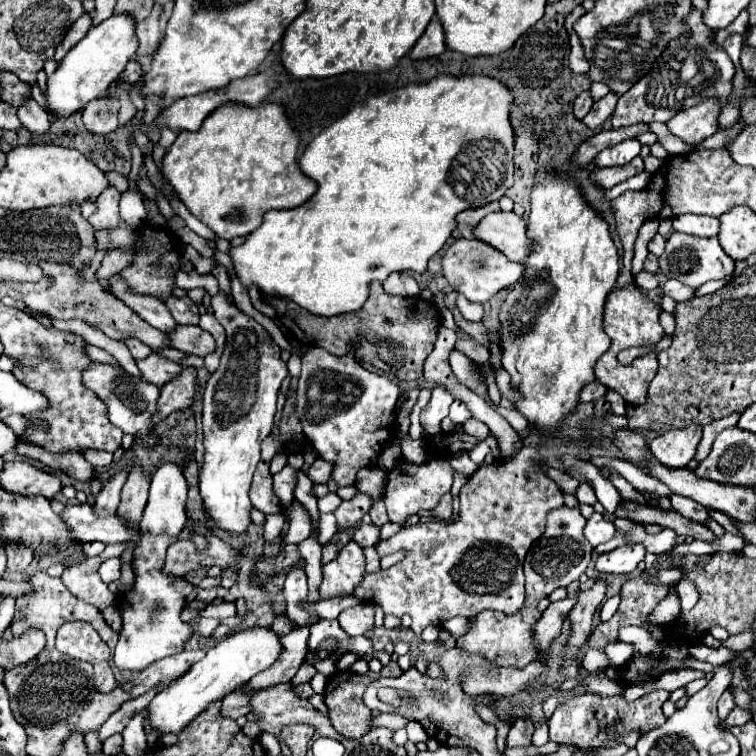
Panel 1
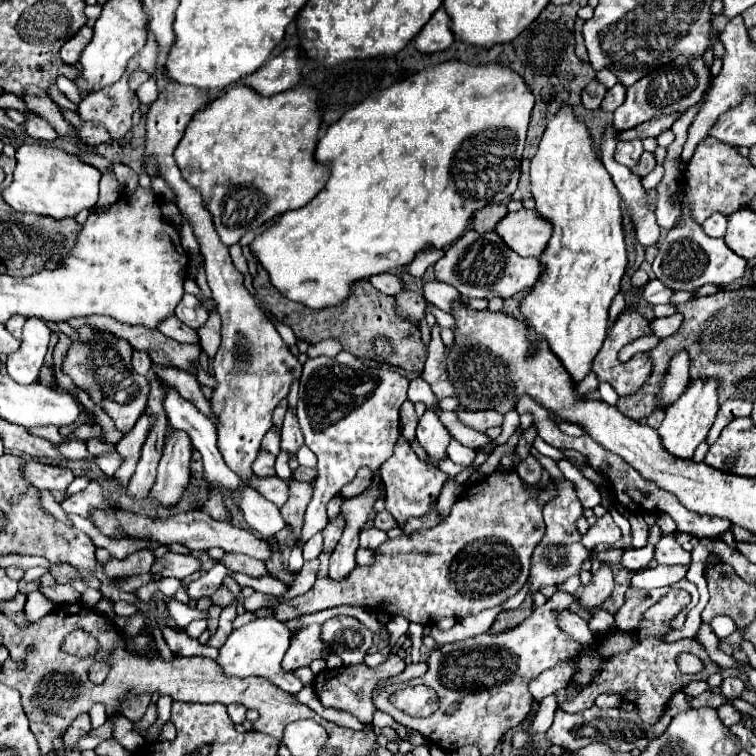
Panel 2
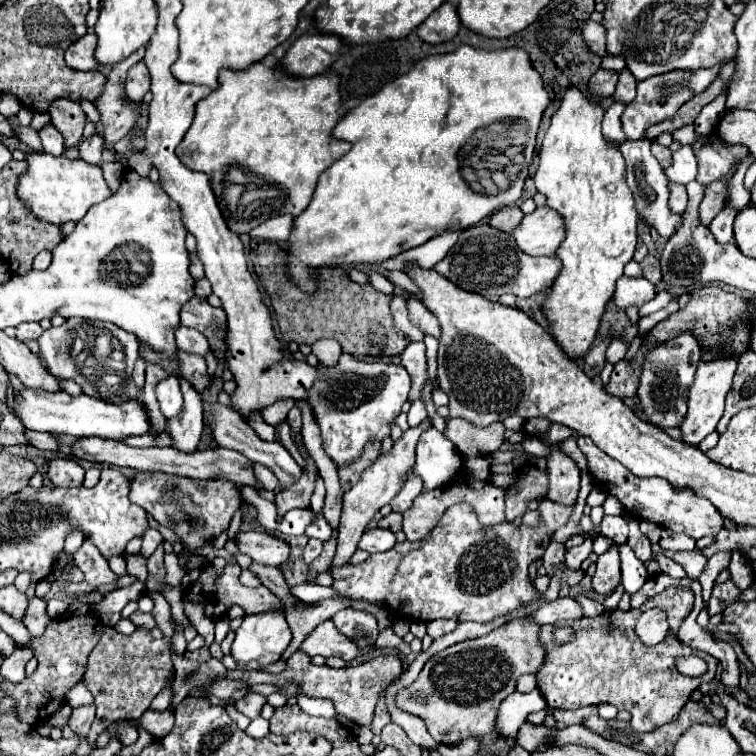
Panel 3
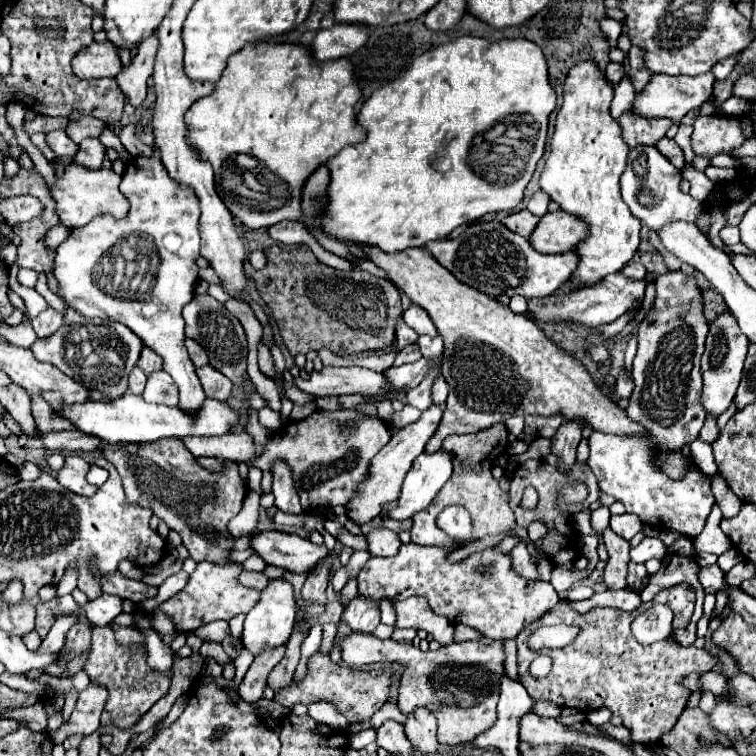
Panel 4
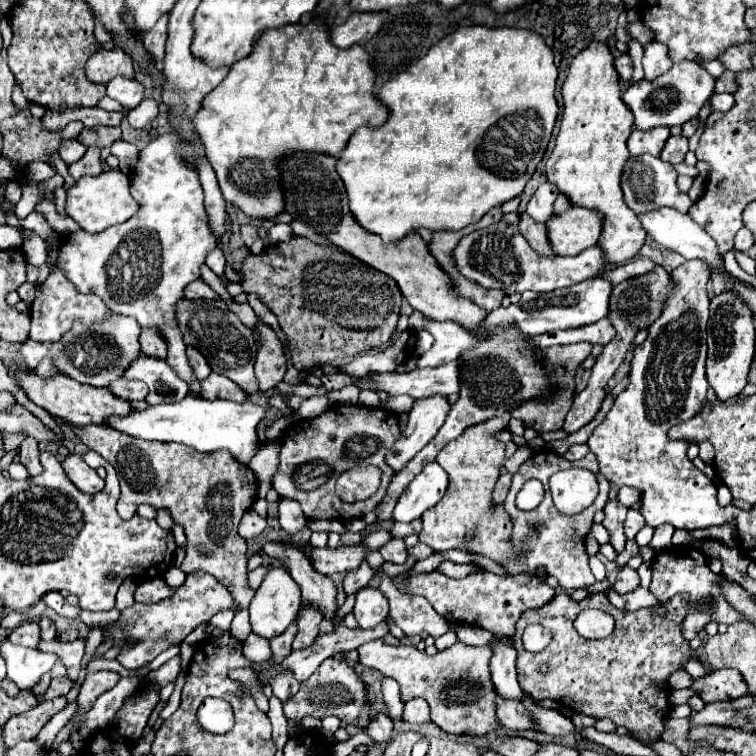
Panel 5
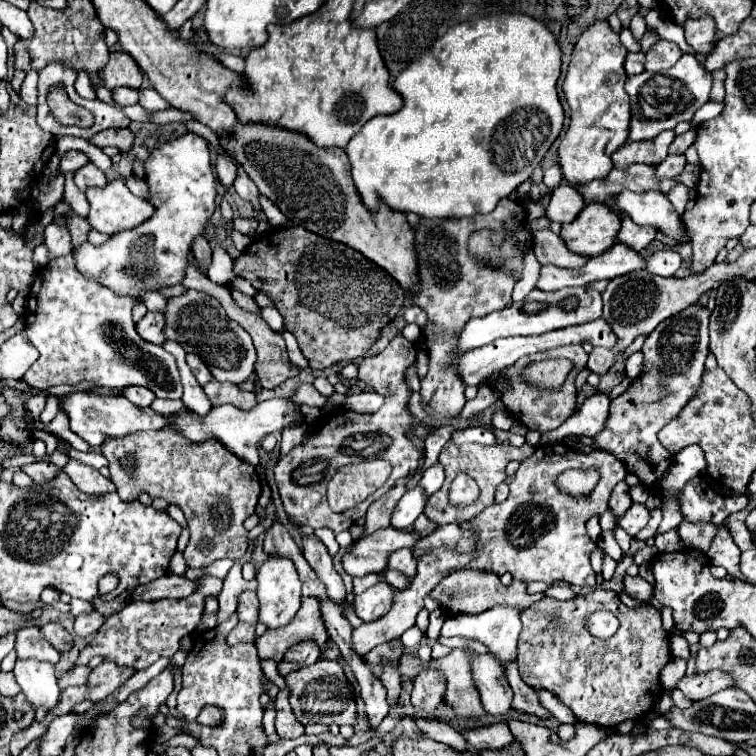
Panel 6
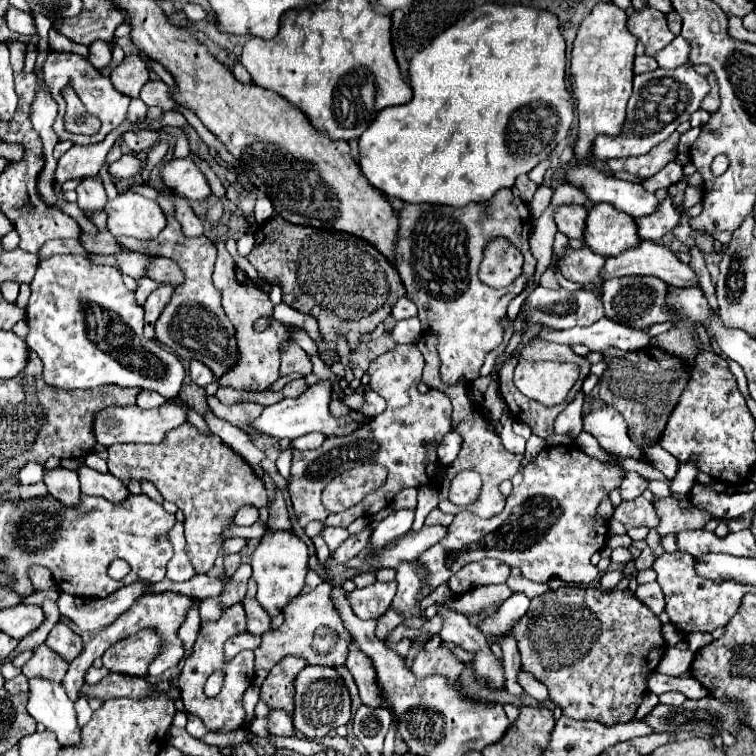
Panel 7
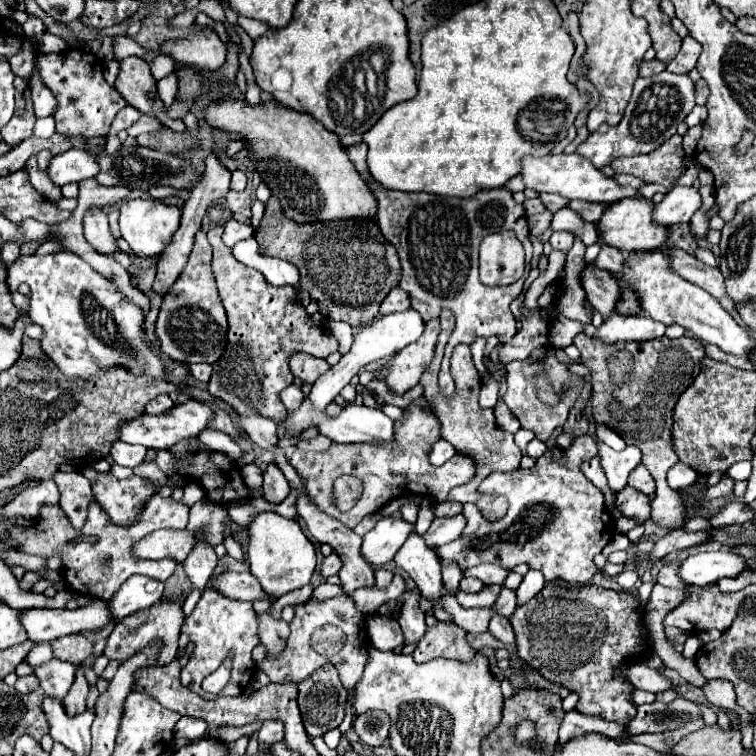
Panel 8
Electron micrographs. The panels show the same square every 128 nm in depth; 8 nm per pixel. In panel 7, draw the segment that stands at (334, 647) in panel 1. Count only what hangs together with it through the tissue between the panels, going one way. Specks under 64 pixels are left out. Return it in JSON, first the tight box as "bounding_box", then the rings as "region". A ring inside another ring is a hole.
{"bounding_box":[348,582,396,620],"region":[[[374,582],[368,588],[354,590],[348,594],[350,604],[354,614],[360,620],[370,620],[370,618],[380,618],[392,604],[392,598],[396,594],[396,582]]]}

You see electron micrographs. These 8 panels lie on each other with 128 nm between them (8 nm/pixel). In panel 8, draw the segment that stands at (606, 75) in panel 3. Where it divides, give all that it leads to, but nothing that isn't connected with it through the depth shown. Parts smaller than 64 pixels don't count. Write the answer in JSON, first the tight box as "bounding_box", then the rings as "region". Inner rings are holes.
{"bounding_box":[640,60,666,76],"region":[[[650,60],[650,62],[642,62],[640,64],[640,76],[656,76],[656,74],[660,74],[662,70],[666,70],[666,64],[664,62],[660,62],[660,60]]]}

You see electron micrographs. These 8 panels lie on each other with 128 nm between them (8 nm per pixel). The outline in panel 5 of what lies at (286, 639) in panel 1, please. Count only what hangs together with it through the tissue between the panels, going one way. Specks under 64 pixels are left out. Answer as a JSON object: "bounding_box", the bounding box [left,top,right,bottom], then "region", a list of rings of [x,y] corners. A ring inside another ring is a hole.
{"bounding_box":[358,638,500,736],"region":[[[382,638],[366,642],[358,648],[358,662],[368,668],[380,670],[384,676],[394,678],[400,684],[402,702],[412,698],[424,698],[432,712],[432,722],[448,734],[486,736],[494,732],[500,722],[496,718],[494,684],[490,678],[492,648],[468,646],[462,642],[452,644],[444,652],[428,656],[412,644],[390,646]]]}

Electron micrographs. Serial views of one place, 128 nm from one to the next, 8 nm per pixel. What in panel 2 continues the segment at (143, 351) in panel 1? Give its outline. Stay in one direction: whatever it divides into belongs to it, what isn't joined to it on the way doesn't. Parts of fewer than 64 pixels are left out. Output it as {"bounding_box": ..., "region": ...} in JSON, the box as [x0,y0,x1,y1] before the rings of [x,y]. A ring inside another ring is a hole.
{"bounding_box":[132,350,152,376],"region":[[[142,350],[132,352],[132,366],[134,366],[134,370],[138,374],[146,376],[150,372],[150,364],[152,364],[152,360],[150,360],[150,356],[146,352],[142,352]]]}

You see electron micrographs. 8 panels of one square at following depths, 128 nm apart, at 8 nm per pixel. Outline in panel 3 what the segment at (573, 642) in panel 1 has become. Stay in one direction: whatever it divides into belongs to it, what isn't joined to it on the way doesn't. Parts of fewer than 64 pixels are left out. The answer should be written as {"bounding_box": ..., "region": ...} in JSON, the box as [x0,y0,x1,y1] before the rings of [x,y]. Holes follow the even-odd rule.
{"bounding_box":[592,546,620,594],"region":[[[612,546],[606,554],[598,556],[596,574],[592,576],[592,592],[610,594],[620,584],[620,556],[618,548]]]}

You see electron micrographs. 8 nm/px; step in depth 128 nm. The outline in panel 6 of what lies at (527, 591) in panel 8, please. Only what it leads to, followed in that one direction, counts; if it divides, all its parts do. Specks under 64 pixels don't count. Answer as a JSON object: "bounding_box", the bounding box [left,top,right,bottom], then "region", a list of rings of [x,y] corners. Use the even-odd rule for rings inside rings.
{"bounding_box":[401,608,522,666],"region":[[[490,608],[480,616],[464,616],[464,614],[448,616],[442,626],[442,636],[468,636],[472,640],[478,640],[484,646],[488,646],[488,654],[492,654],[502,666],[506,666],[516,660],[516,644],[520,628],[522,622],[520,612],[516,612],[516,608]],[[416,625],[407,630],[401,636],[402,643],[405,647],[412,648],[418,647],[421,640],[425,637],[425,633],[422,632]]]}

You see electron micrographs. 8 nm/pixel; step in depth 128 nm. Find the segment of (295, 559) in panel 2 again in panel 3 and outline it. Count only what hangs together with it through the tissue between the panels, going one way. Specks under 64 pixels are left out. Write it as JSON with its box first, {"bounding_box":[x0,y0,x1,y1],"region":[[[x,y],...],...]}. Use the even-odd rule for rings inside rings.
{"bounding_box":[304,354,410,540],"region":[[[342,354],[336,366],[318,364],[318,378],[308,390],[306,402],[320,426],[322,448],[336,468],[356,462],[368,442],[382,442],[390,436],[390,426],[408,400],[410,376],[406,368],[384,362],[362,362]],[[322,512],[314,516],[314,520],[312,520],[312,524],[306,528],[304,536],[308,536],[308,538],[318,538],[318,540],[328,540],[328,536],[332,536],[332,528],[330,528],[330,524],[326,522],[326,518],[324,518]]]}

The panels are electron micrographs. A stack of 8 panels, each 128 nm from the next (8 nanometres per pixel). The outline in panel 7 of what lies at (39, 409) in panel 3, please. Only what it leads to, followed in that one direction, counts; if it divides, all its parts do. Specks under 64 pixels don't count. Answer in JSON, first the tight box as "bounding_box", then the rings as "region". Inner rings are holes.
{"bounding_box":[250,380,368,440],"region":[[[320,380],[318,384],[310,386],[302,396],[298,398],[284,398],[276,404],[270,404],[264,408],[264,412],[250,424],[250,428],[254,432],[266,434],[266,436],[274,436],[280,440],[294,440],[300,438],[308,432],[324,432],[326,436],[334,436],[334,434],[344,434],[344,432],[352,432],[352,428],[358,428],[362,422],[366,422],[368,418],[362,416],[360,412],[350,412],[344,418],[334,418],[328,412],[328,404],[330,404],[330,396],[332,396],[332,388],[334,384],[330,380]]]}

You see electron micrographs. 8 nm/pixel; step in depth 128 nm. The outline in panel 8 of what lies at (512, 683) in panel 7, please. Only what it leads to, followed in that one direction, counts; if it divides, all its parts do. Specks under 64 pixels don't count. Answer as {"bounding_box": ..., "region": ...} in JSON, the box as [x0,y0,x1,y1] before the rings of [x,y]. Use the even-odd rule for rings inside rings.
{"bounding_box":[490,616,514,646],"region":[[[494,616],[490,620],[490,634],[494,638],[498,638],[504,644],[512,644],[514,646],[514,630],[510,626],[510,620],[504,616]]]}

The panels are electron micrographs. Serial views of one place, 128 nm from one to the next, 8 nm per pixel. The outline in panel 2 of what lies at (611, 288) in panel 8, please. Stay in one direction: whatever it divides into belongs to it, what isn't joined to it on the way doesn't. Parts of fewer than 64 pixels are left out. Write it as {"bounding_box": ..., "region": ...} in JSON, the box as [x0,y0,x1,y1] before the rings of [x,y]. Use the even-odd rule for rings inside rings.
{"bounding_box":[472,204,508,234],"region":[[[486,204],[484,208],[476,210],[472,216],[474,222],[474,230],[484,234],[490,232],[496,226],[496,220],[500,220],[500,216],[504,216],[508,210],[504,204]]]}

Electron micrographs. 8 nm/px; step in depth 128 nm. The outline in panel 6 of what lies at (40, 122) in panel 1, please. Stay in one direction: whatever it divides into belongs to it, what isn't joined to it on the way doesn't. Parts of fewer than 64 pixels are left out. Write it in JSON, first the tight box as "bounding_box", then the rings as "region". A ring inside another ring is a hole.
{"bounding_box":[60,150,88,172],"region":[[[70,150],[62,156],[60,160],[60,172],[76,172],[78,168],[82,168],[84,164],[88,164],[88,156],[84,152],[78,152],[78,150]]]}

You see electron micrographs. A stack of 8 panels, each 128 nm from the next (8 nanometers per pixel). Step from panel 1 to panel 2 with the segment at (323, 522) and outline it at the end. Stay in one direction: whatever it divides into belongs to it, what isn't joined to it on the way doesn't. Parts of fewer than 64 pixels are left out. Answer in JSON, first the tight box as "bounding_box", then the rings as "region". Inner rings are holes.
{"bounding_box":[302,532,322,560],"region":[[[322,532],[314,534],[314,536],[304,544],[302,552],[304,552],[304,560],[314,560],[314,558],[318,558],[318,554],[322,552]]]}

